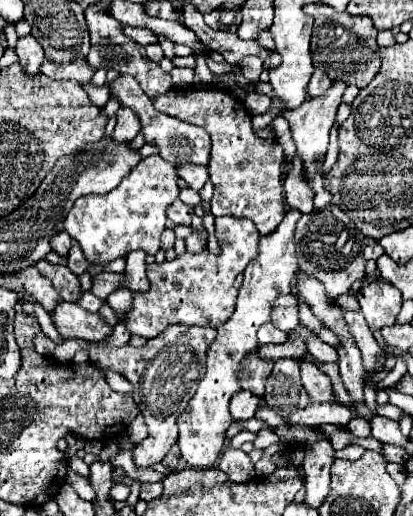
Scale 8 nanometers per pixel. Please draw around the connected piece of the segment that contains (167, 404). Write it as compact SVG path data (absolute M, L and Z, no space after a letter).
M174 324L158 334L158 338L150 338L142 348L132 348L128 344L114 350L88 348L90 362L124 374L134 386L134 402L144 414L150 432L148 438L144 438L134 448L134 464L138 468L152 468L154 464L162 462L170 446L176 442L176 418L194 396L196 378L206 372L206 350L214 338L216 328Z

